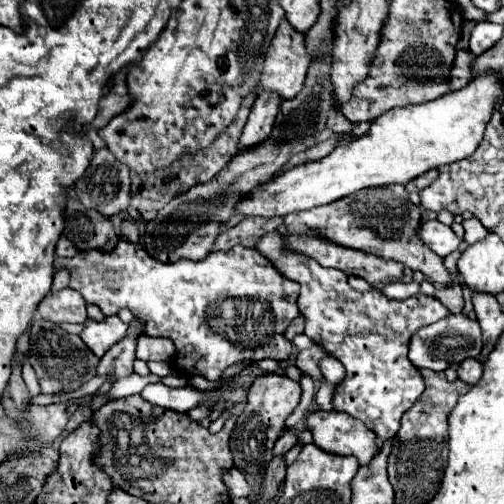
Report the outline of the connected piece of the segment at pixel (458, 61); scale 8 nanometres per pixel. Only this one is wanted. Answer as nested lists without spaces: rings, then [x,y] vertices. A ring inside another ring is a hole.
[[[458,51],[456,53],[452,73],[450,73],[450,89],[460,89],[460,87],[466,87],[470,83],[474,59],[476,59],[476,55],[470,51]]]

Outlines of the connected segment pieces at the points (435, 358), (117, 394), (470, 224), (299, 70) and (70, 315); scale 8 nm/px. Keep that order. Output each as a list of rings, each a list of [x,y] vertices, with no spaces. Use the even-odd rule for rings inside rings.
[[[448,315],[428,327],[422,327],[410,341],[408,359],[414,367],[426,367],[432,371],[444,371],[448,365],[456,367],[466,357],[478,357],[482,351],[482,331],[478,321],[468,319],[466,315]]]
[[[133,373],[129,377],[120,378],[112,384],[109,391],[110,400],[127,397],[133,394],[139,394],[148,383],[157,383],[161,378],[154,374],[150,374],[146,377],[142,377],[136,373]],[[150,375],[155,376],[153,380],[150,380]]]
[[[476,217],[464,220],[462,225],[465,229],[464,240],[469,245],[472,245],[484,239],[484,237],[486,237],[486,235],[488,234],[488,230]]]
[[[286,19],[280,21],[280,27],[278,27],[274,39],[270,41],[264,71],[262,71],[262,81],[260,81],[266,91],[274,91],[282,99],[292,99],[292,97],[296,97],[296,93],[300,93],[306,73],[308,73],[308,67],[310,67],[310,61],[312,61],[312,57],[306,51],[304,37],[306,35],[296,31]]]
[[[62,289],[58,293],[48,293],[38,305],[38,313],[52,323],[84,323],[86,301],[74,289]]]

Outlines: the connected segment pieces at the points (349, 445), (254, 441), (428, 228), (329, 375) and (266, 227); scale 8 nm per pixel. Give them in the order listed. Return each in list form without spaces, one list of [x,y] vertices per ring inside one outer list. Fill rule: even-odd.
[[[316,411],[308,417],[308,429],[320,449],[336,455],[354,455],[362,467],[378,453],[376,433],[372,433],[362,421],[348,417],[348,413]]]
[[[268,373],[258,375],[248,391],[248,403],[242,415],[236,421],[236,427],[230,435],[230,453],[234,457],[234,467],[246,477],[262,477],[268,461],[272,459],[272,449],[276,439],[284,429],[284,421],[292,415],[300,401],[300,383],[288,379],[286,375]]]
[[[438,219],[422,221],[418,227],[418,237],[426,247],[430,247],[440,257],[446,257],[448,253],[456,251],[462,241],[460,237],[454,235],[454,231],[448,225],[440,223]]]
[[[328,355],[328,357],[324,357],[324,359],[320,361],[320,369],[322,369],[324,379],[330,381],[330,383],[336,383],[336,385],[346,377],[344,365],[342,365],[338,359],[334,359],[332,355]]]
[[[246,217],[232,229],[218,235],[214,251],[228,251],[232,245],[248,245],[254,247],[256,241],[274,229],[282,227],[282,217]]]

